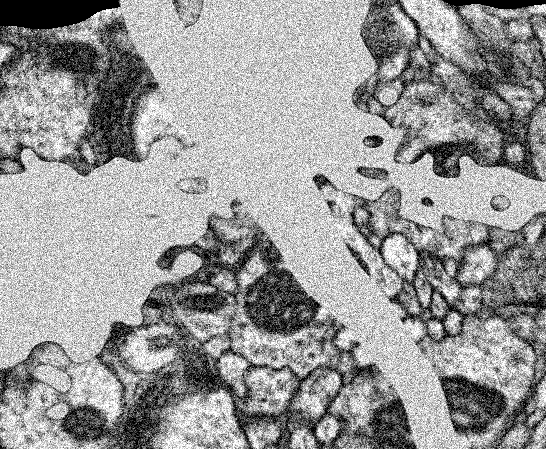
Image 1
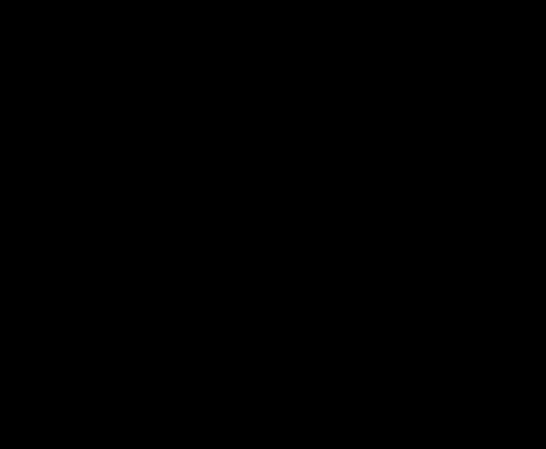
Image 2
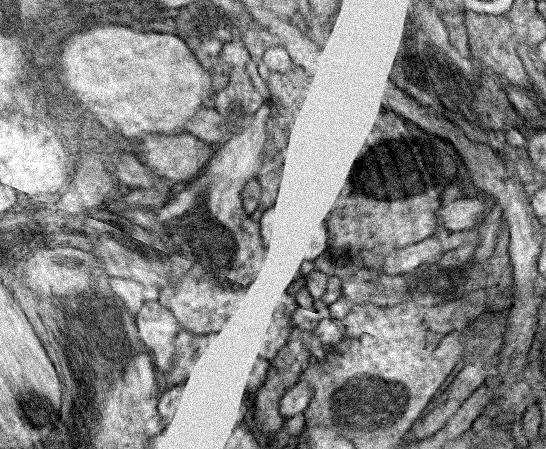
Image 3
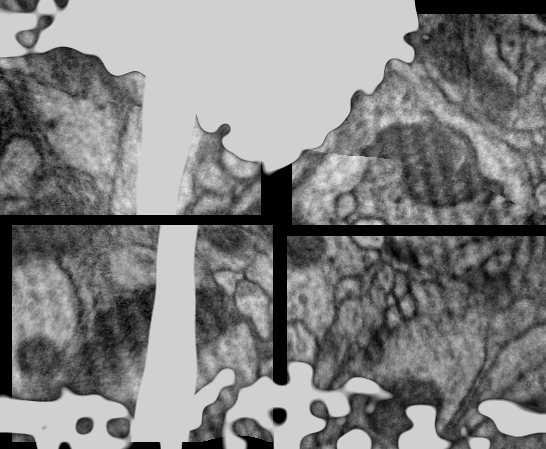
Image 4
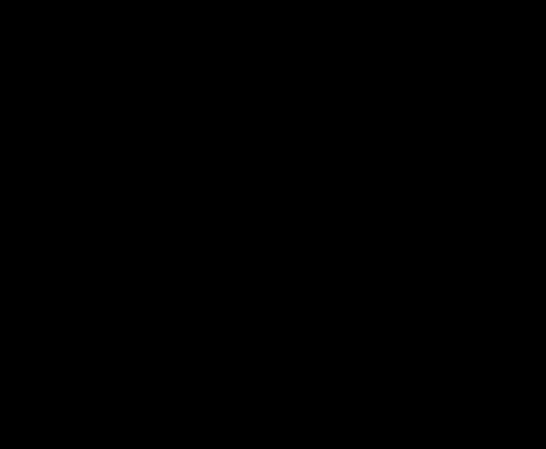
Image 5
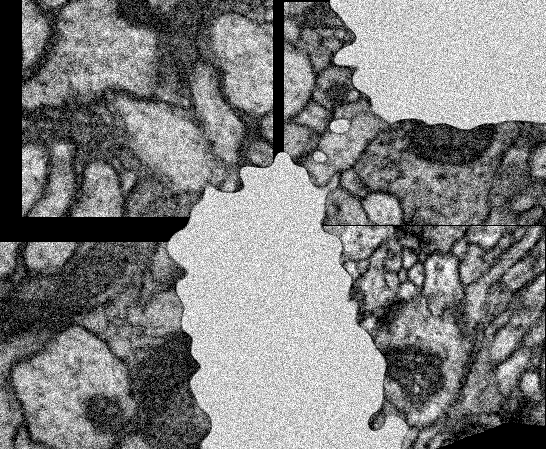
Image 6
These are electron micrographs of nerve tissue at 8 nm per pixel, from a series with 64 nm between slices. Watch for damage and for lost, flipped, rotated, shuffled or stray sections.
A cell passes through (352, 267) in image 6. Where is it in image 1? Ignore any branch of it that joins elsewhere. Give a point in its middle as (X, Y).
(347, 339)

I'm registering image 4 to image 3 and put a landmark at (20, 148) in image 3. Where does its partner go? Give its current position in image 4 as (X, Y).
(68, 113)

